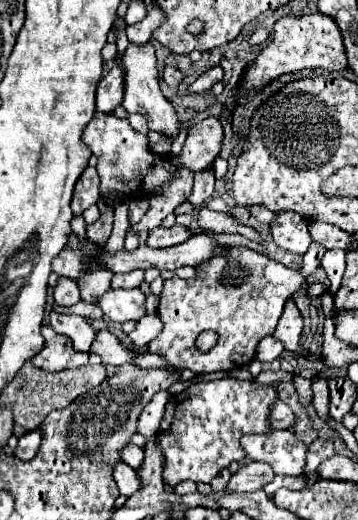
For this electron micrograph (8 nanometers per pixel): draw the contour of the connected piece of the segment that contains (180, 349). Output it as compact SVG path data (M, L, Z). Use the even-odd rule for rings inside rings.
M312 242L304 254L302 268L293 270L249 248L227 246L209 262L197 266L197 276L193 280L181 280L177 276L165 280L157 312L165 328L153 342L149 342L149 352L161 354L175 368L187 368L195 374L217 370L229 372L233 368L247 366L255 358L259 340L273 334L283 314L283 304L320 266L325 252L321 244ZM203 330L215 330L219 334L217 346L209 352L199 352L195 348L195 340Z

